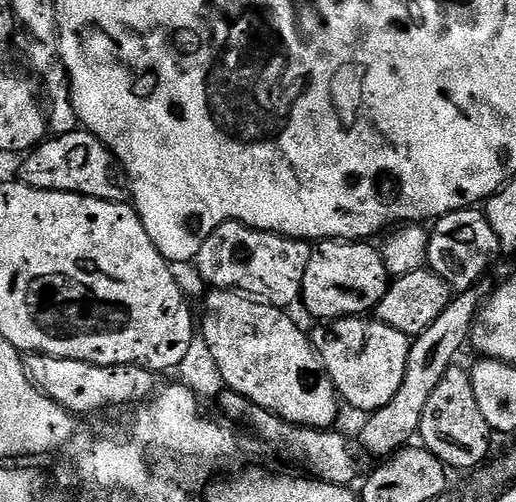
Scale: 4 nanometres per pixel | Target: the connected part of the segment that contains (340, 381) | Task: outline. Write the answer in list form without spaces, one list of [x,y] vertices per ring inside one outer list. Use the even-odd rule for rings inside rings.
[[[365,316],[341,317],[339,321],[319,324],[317,328],[312,333],[314,349],[324,363],[339,398],[345,404],[347,401],[352,408],[359,409],[362,415],[375,413],[380,407],[388,407],[388,403],[392,403],[396,396],[396,391],[400,391],[400,383],[404,383],[404,367],[408,367],[411,338],[388,327],[383,321],[367,319]]]

